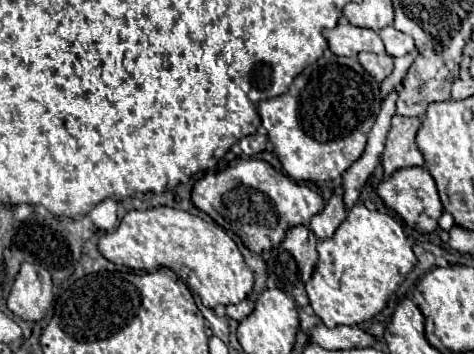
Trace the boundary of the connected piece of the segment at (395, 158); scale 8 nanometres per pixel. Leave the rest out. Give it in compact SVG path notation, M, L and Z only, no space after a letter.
M400 115L392 117L392 127L386 137L386 149L382 153L386 177L390 177L394 171L402 167L424 165L424 157L414 141L420 127L422 121L418 117L400 117Z

